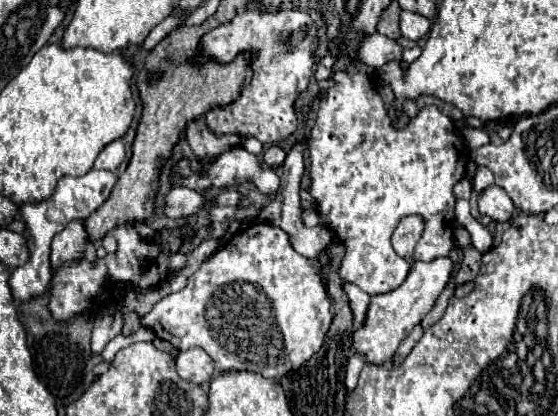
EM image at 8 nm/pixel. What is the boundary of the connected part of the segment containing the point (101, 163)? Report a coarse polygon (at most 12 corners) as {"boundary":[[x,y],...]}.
{"boundary":[[120,139],[96,157],[96,169],[116,171],[126,155]]}

